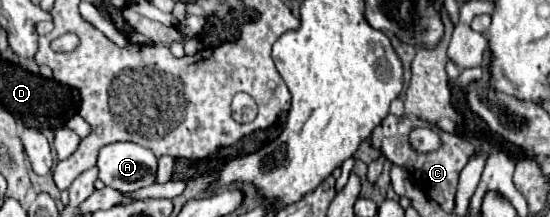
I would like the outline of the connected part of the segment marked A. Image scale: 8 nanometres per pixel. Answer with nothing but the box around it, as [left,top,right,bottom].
[98,142,158,192]

